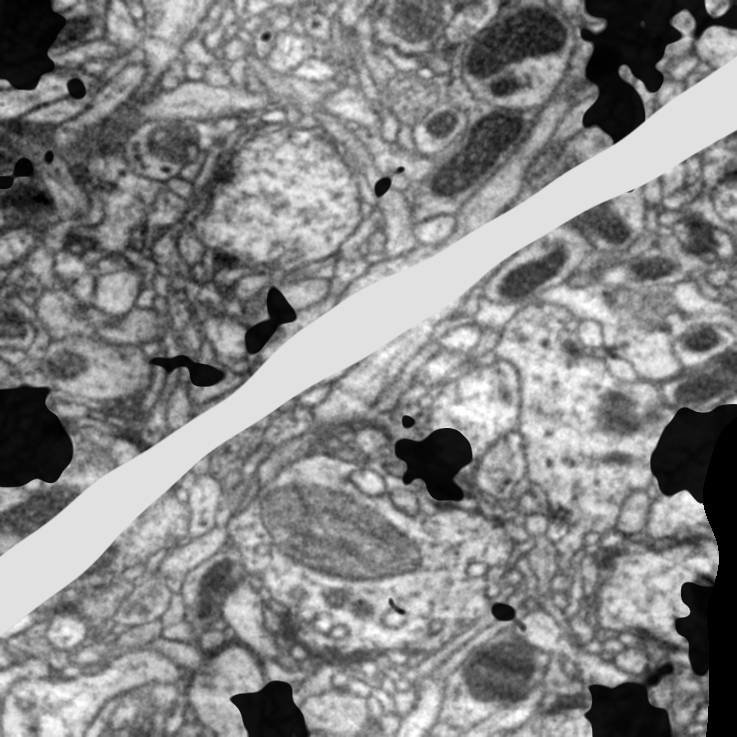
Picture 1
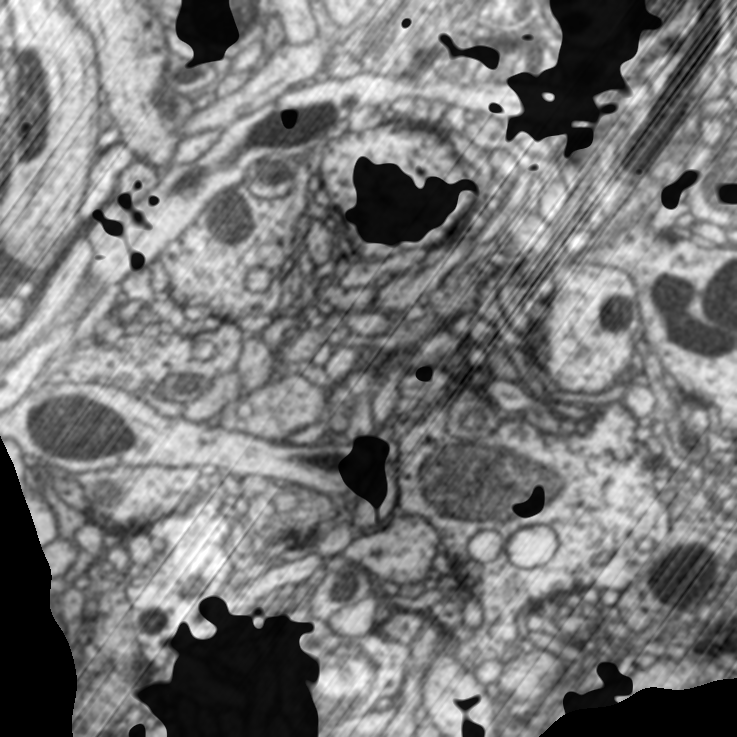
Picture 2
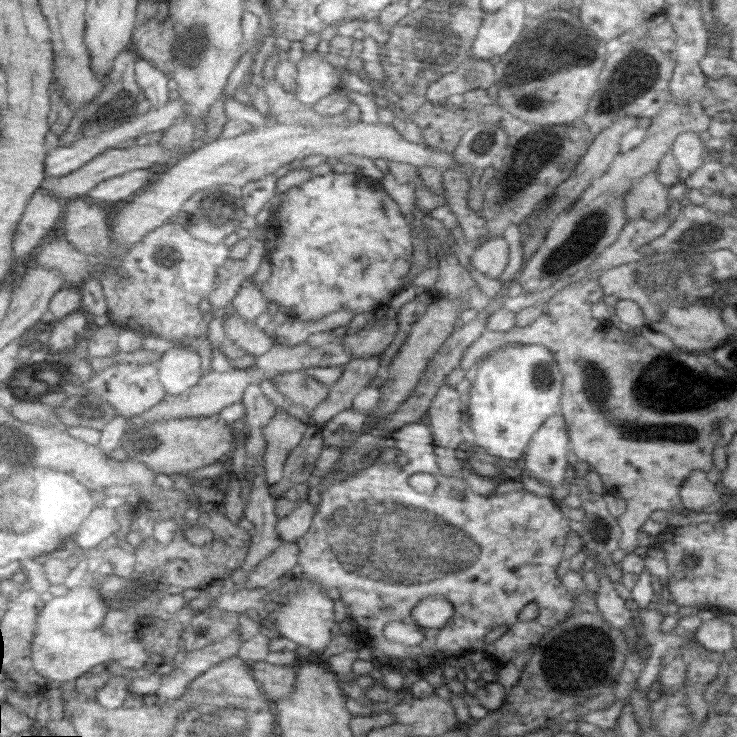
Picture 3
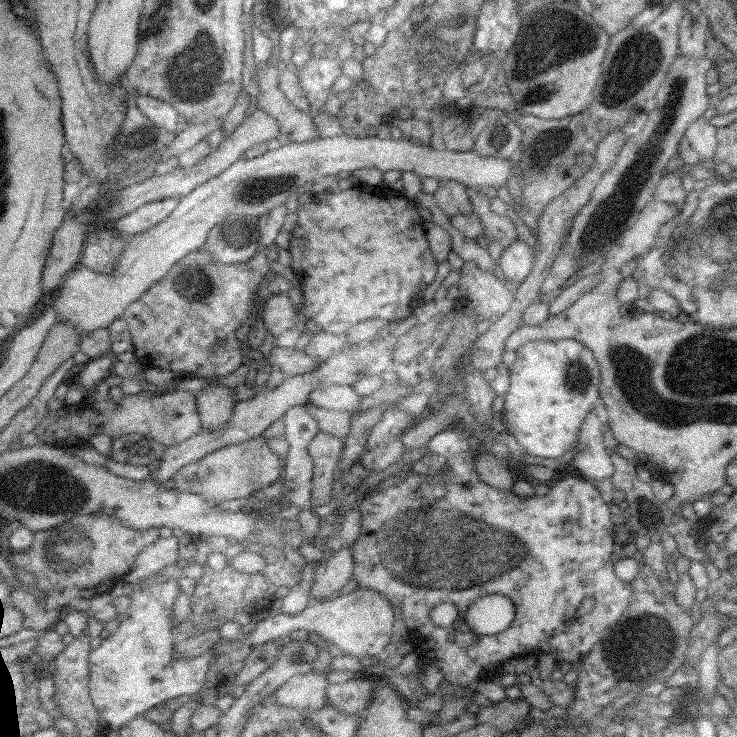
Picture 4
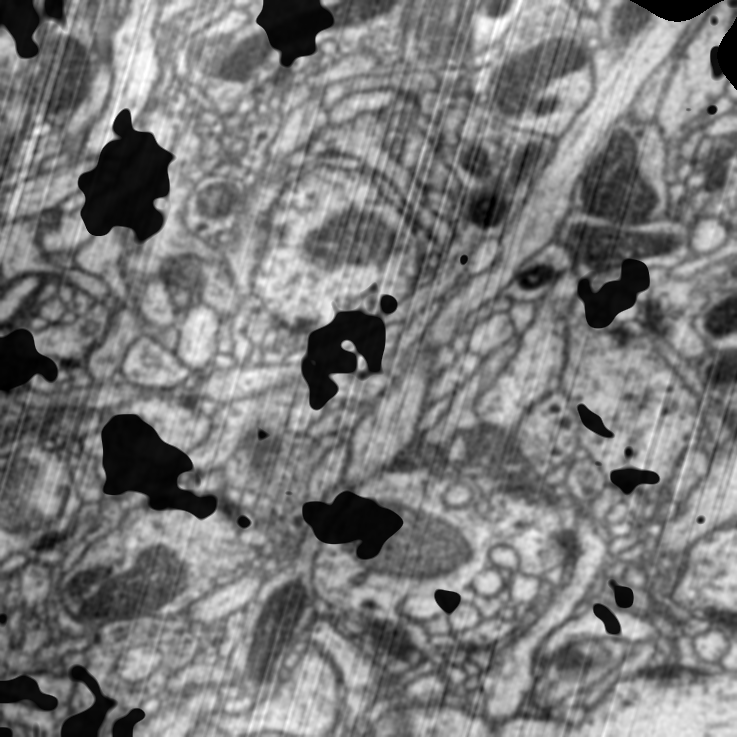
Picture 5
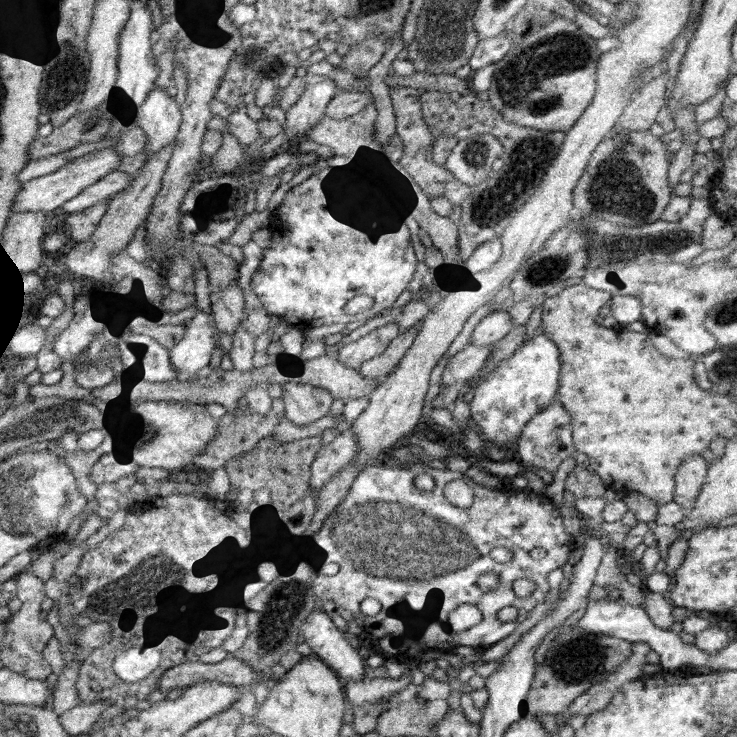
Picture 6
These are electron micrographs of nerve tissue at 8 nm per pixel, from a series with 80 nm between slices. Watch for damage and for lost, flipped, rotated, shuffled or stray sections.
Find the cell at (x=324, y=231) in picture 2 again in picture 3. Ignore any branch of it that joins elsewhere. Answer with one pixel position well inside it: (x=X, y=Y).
(x=250, y=303)

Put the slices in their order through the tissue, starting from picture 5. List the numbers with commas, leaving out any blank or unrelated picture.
5, 6, 1, 3, 4, 2

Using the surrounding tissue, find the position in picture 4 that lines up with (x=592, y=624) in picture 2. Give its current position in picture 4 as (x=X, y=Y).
(x=547, y=694)

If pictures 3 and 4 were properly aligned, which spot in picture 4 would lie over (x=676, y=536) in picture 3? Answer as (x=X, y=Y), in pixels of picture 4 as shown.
(x=726, y=515)

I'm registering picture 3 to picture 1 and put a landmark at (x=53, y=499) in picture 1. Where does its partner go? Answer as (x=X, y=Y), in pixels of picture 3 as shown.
(x=145, y=575)

